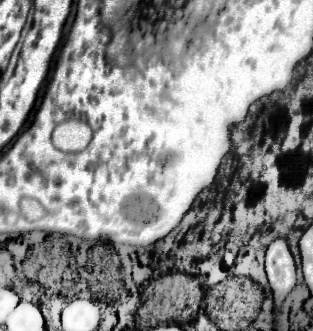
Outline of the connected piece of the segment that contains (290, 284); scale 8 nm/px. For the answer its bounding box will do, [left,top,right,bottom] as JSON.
[266,240,296,314]

